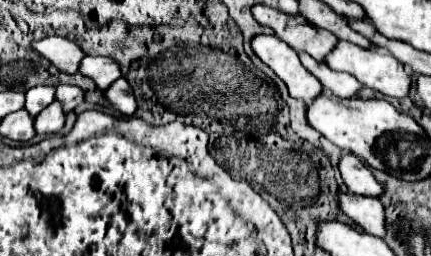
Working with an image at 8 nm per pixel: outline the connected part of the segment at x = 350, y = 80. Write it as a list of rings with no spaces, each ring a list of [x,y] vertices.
[[[299,53],[299,59],[301,63],[305,65],[305,69],[309,69],[319,81],[321,85],[331,91],[333,95],[337,97],[343,97],[343,99],[349,99],[349,97],[359,97],[359,91],[361,91],[361,83],[349,75],[349,73],[339,73],[339,71],[333,71],[329,69],[325,63],[319,63],[315,61],[311,55],[307,53]]]

